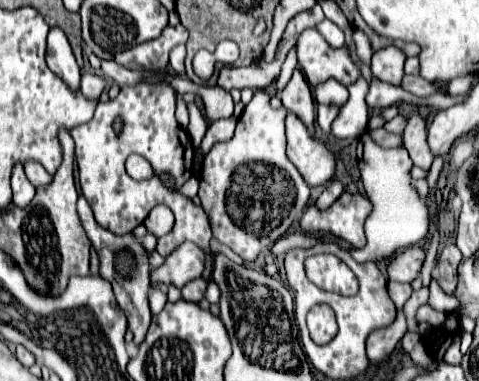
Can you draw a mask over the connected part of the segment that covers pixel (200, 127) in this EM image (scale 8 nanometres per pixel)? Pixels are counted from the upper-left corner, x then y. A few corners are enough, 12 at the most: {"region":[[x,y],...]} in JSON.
{"region":[[188,103],[188,135],[200,147],[208,123],[194,103]]}

